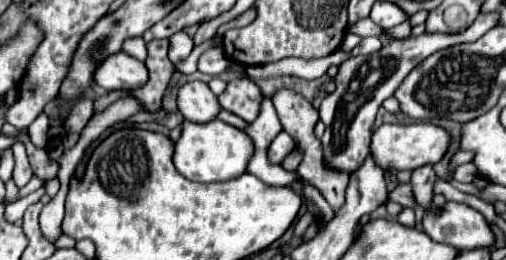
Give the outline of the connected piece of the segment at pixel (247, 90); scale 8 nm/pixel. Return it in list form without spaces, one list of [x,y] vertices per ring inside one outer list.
[[[238,76],[230,80],[226,90],[218,96],[218,102],[224,110],[240,116],[246,122],[252,122],[258,116],[260,100],[262,100],[262,92],[246,76]]]

